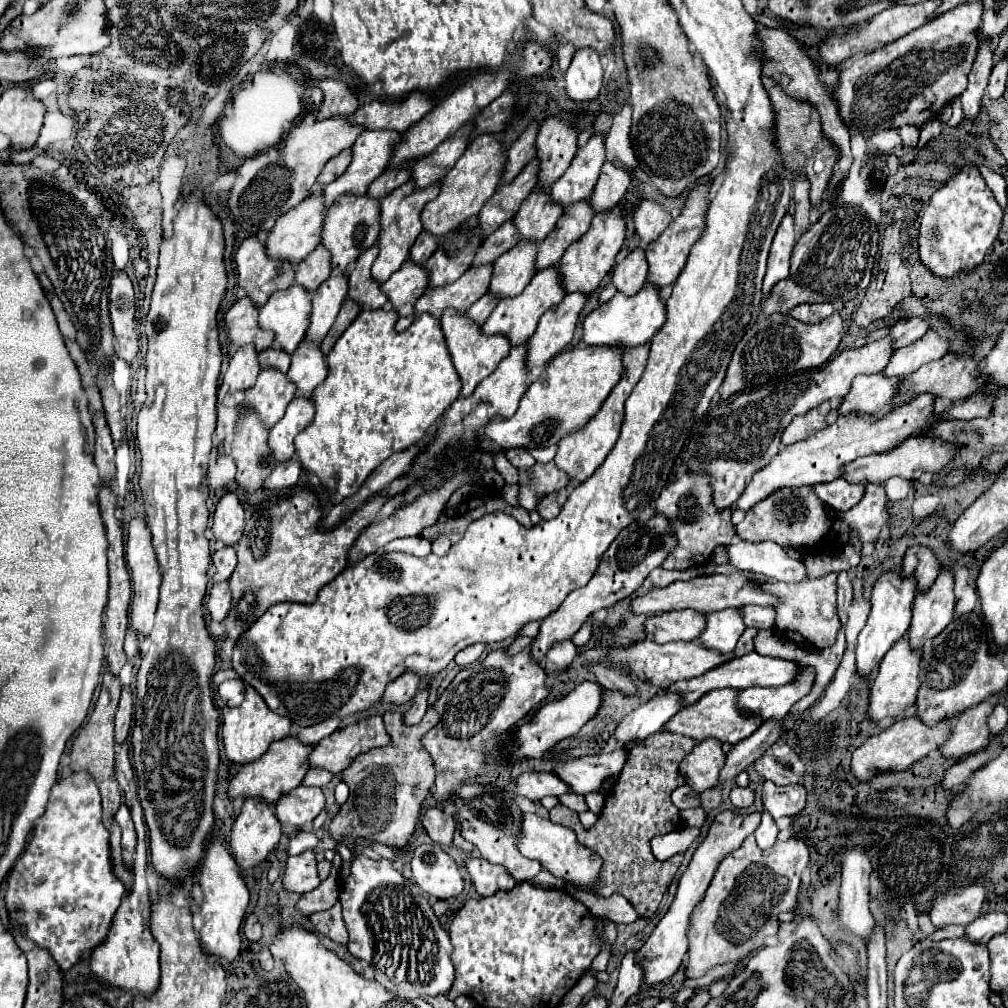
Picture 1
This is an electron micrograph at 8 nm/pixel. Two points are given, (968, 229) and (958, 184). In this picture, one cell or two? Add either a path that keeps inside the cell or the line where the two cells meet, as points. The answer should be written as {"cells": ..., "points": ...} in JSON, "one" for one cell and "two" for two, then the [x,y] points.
{"cells":"one","points":[[961,208]]}

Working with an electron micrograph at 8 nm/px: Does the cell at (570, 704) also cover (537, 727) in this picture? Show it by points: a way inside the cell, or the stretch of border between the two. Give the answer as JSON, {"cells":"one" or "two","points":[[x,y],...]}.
{"cells":"one","points":[[551,714]]}

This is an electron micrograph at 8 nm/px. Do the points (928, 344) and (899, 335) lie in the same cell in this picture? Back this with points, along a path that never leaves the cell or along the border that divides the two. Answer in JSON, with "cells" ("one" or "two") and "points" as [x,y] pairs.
{"cells":"two","points":[[894,351],[914,343],[917,339],[921,339],[931,329]]}

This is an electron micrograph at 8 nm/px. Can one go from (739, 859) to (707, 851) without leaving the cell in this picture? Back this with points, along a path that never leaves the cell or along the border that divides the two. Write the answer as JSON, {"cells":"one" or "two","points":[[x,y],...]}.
{"cells":"two","points":[[699,906],[704,902],[705,893],[708,891],[719,863],[728,855],[728,852],[741,847],[745,839],[749,835],[754,834]]}

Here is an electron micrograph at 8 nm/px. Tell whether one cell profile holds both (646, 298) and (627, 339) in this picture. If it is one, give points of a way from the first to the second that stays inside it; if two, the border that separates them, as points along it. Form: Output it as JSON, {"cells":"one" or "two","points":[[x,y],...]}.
{"cells":"one","points":[[644,321]]}

